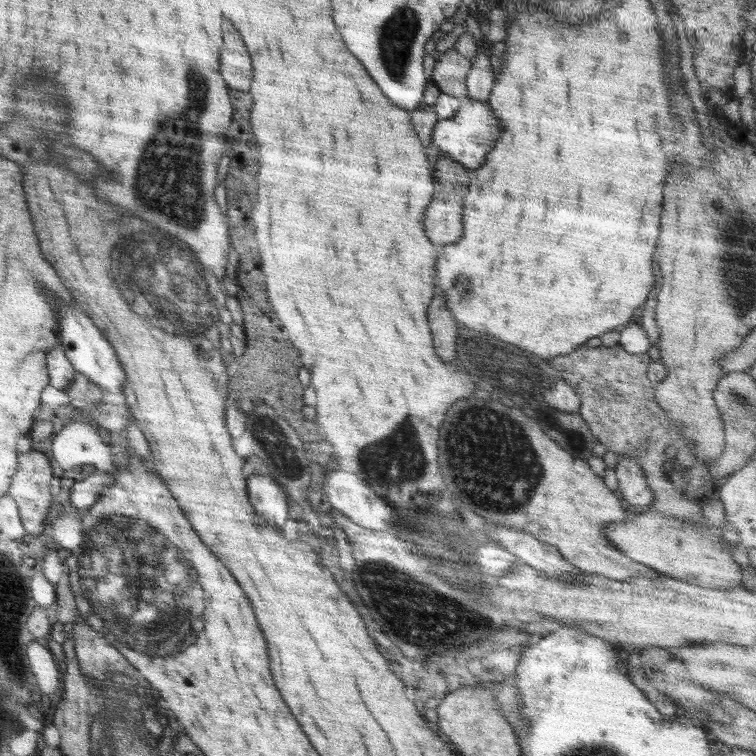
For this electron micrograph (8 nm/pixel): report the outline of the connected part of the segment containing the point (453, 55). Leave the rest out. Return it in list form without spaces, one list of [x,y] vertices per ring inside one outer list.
[[[455,48],[437,56],[430,79],[441,93],[458,99],[467,99],[466,77],[472,60],[462,56]]]

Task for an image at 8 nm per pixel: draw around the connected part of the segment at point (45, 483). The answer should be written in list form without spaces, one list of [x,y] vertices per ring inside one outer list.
[[[26,450],[20,460],[18,468],[12,474],[11,484],[8,487],[7,495],[14,499],[19,510],[20,518],[28,534],[40,535],[46,528],[46,516],[52,504],[52,495],[50,494],[50,480],[52,480],[52,466],[50,459],[42,451]]]

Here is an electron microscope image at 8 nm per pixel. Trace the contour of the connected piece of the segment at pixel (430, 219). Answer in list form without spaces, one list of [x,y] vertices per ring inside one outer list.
[[[436,187],[432,201],[424,212],[423,223],[426,235],[438,248],[460,240],[463,234],[464,198],[465,194],[460,191]]]

